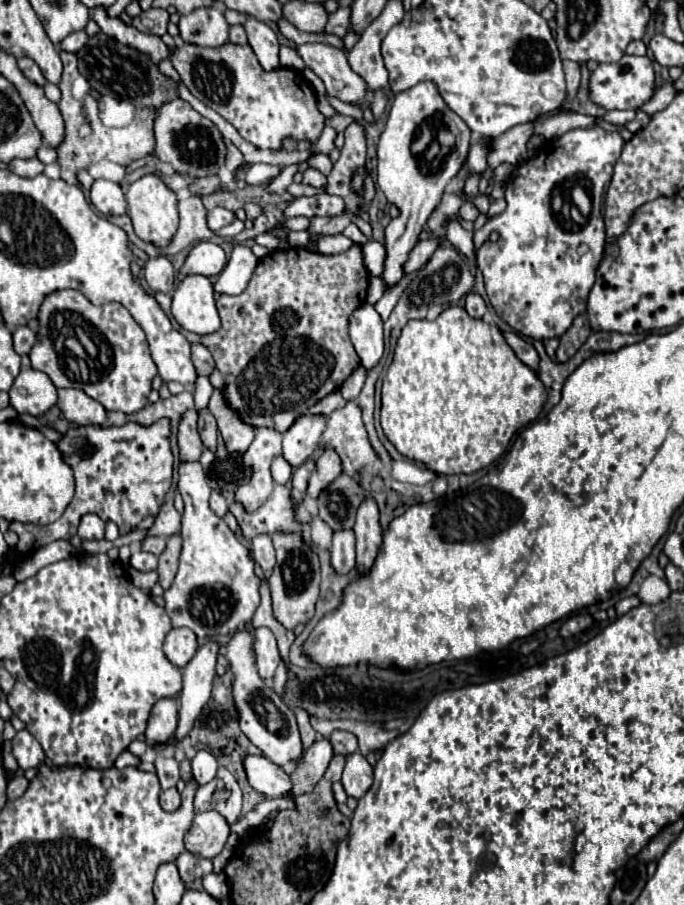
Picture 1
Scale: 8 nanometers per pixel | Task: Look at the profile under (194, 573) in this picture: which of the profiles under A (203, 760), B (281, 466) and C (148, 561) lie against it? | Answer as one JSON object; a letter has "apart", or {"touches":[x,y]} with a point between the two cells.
{"A":"apart","B":"apart","C":"apart"}

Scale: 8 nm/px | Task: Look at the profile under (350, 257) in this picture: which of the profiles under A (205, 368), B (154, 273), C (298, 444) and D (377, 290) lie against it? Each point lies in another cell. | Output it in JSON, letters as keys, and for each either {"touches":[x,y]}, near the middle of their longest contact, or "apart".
{"A":{"touches":[208,351]},"B":{"touches":[161,292]},"C":{"touches":[294,420]},"D":{"touches":[366,290]}}

